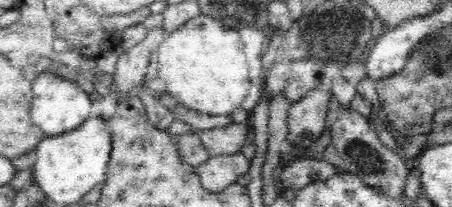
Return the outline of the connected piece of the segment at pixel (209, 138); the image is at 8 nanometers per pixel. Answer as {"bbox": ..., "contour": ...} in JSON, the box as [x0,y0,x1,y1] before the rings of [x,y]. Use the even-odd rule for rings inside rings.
{"bbox":[197,122,250,156],"contour":[[[232,122],[220,128],[201,130],[197,135],[210,156],[220,156],[240,152],[242,146],[248,142],[248,130],[250,130],[248,122],[245,124]]]}

